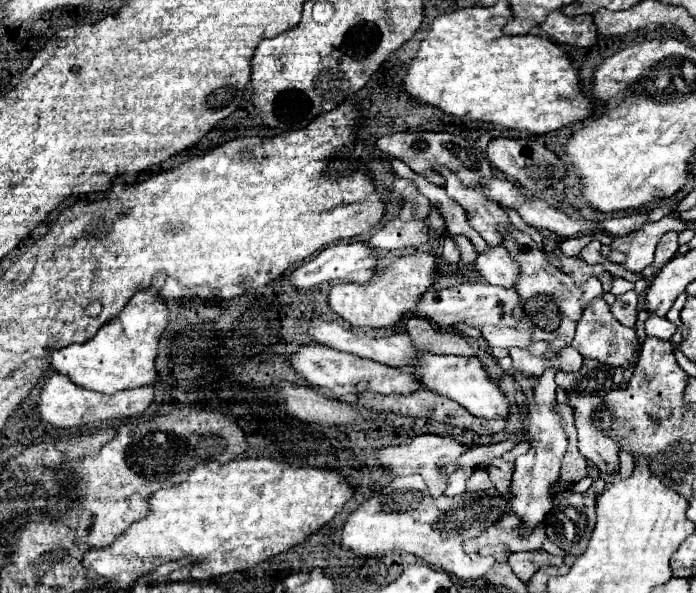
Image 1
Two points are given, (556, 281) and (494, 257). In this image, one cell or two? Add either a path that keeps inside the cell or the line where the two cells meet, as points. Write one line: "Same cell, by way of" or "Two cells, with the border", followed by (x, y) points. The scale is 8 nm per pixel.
Two cells, with the border (503, 245), (503, 247), (508, 249), (509, 255), (516, 259), (516, 262), (520, 265), (520, 277), (518, 278), (516, 289)

